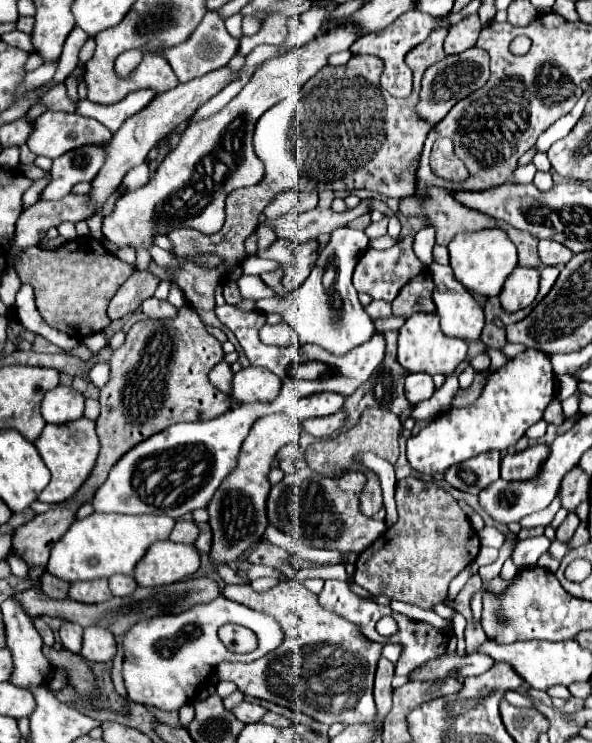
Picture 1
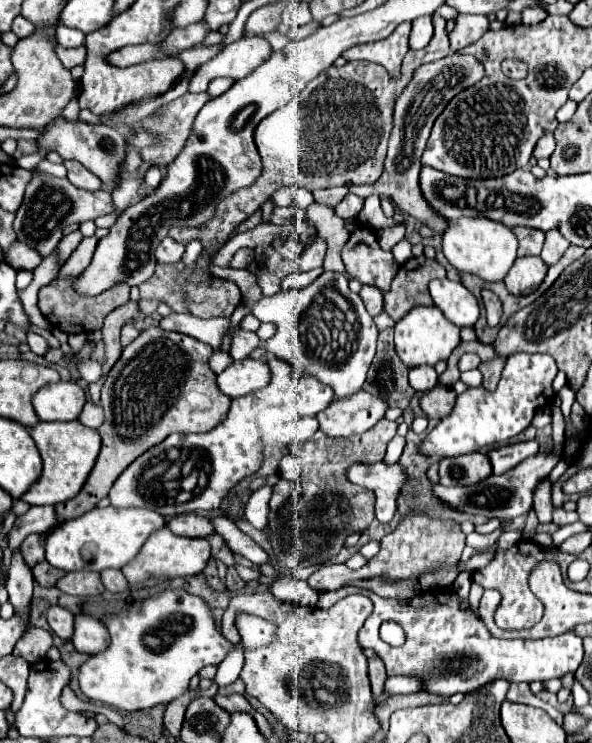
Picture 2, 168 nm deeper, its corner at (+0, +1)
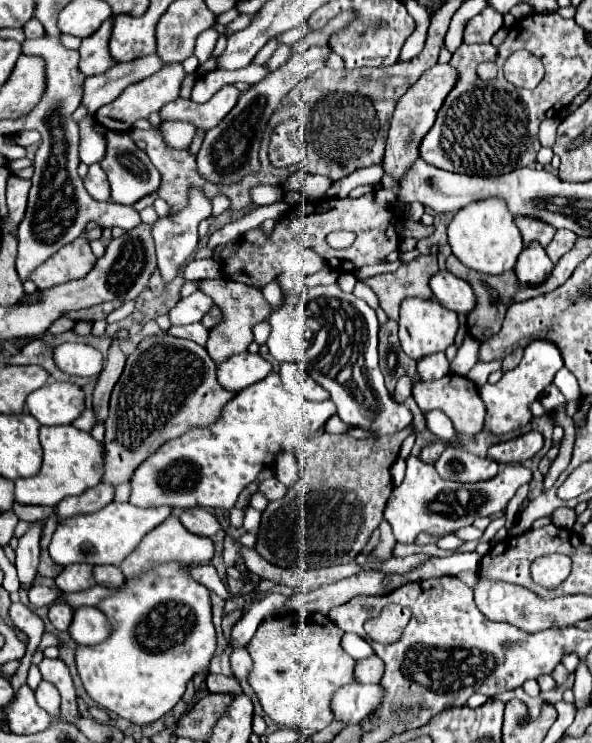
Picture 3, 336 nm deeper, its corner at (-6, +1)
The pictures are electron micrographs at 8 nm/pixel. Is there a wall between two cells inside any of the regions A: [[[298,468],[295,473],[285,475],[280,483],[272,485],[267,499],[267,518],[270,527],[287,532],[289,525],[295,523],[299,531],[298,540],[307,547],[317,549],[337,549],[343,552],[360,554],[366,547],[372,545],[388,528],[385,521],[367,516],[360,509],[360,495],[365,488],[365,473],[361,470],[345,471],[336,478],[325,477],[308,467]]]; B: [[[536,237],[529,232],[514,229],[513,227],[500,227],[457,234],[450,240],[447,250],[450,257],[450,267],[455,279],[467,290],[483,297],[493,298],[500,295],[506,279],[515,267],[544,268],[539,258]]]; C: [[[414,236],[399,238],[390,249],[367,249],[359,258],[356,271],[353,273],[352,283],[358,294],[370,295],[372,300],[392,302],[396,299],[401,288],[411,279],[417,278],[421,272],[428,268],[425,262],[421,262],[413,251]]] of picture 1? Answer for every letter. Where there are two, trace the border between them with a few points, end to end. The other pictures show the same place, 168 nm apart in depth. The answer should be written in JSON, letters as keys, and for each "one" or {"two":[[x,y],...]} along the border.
{"A":"one","B":{"two":[[505,227],[506,234],[517,251],[518,265]]},"C":"one"}

